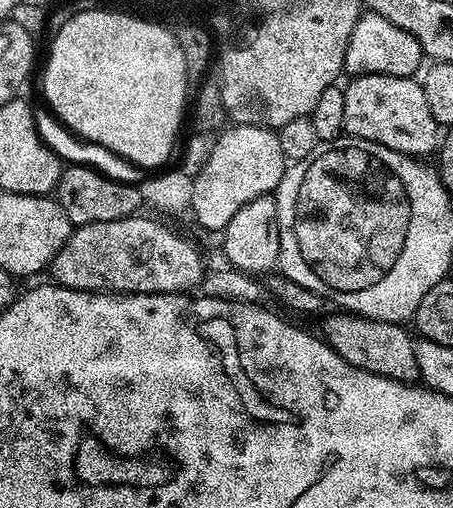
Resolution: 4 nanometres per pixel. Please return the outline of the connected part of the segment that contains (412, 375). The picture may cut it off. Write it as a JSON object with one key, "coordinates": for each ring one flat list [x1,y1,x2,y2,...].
{"coordinates":[[350,312,328,313,322,322,321,334,327,345,335,349,349,364,398,382,414,383,420,377,415,338,407,335,406,325,373,320]]}

